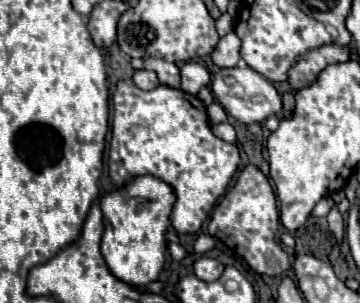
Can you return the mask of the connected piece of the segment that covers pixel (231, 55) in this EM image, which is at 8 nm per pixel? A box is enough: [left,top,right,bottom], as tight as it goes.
[212,33,240,67]

